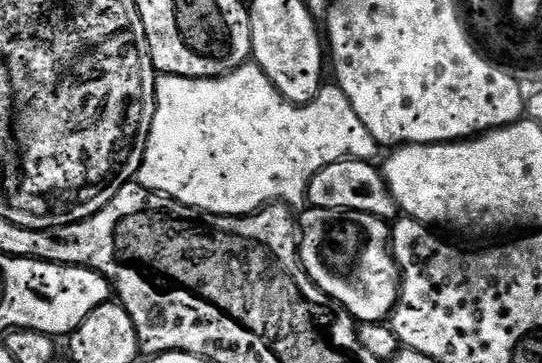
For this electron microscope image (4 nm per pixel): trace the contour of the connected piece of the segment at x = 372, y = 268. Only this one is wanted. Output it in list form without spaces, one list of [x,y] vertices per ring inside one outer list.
[[[308,207],[298,219],[300,264],[304,272],[336,303],[342,304],[357,324],[384,323],[400,296],[400,266],[392,256],[389,224],[370,213]]]

